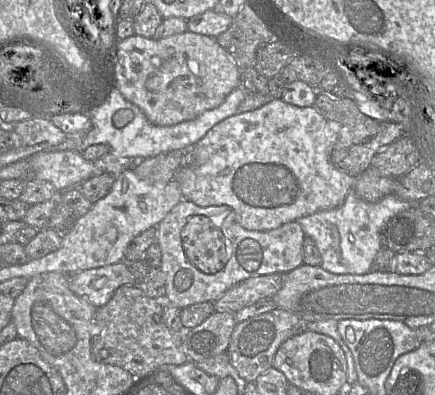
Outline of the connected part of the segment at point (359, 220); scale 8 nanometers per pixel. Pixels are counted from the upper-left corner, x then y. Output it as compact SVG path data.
M352 190L338 207L301 217L300 224L304 235L312 238L319 250L321 267L334 274L362 275L371 271L372 261L382 248L380 231L395 215L409 209L417 202L409 202L394 194L387 195L377 202L369 203L360 199Z

